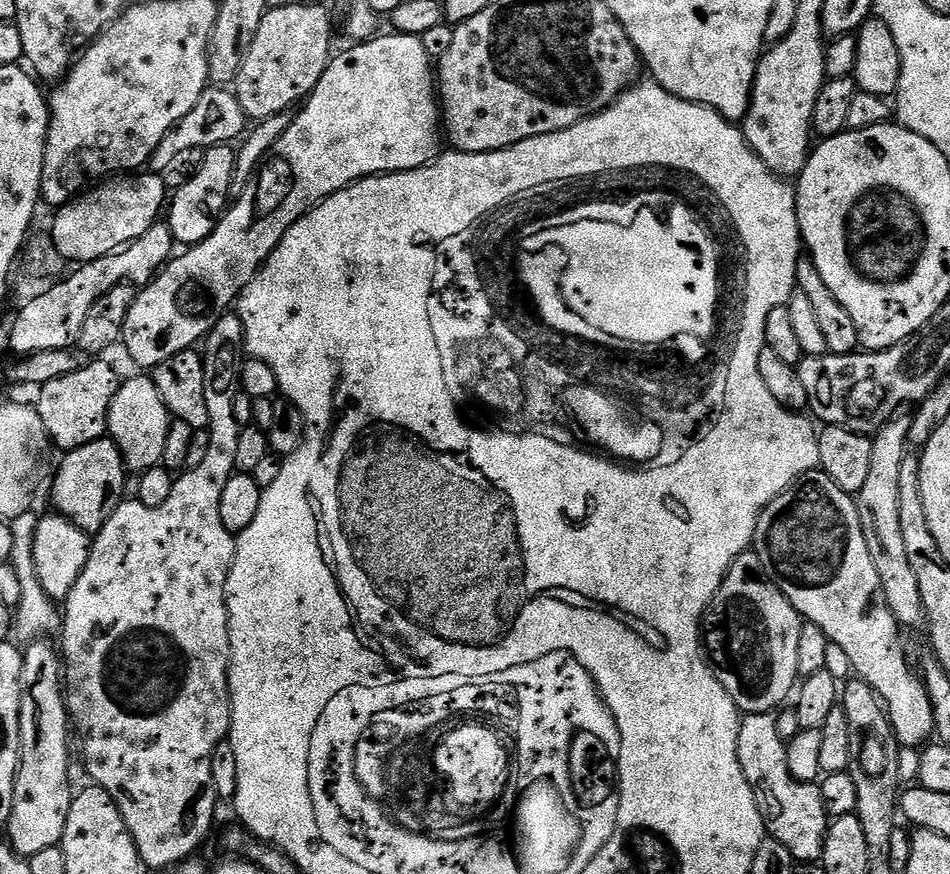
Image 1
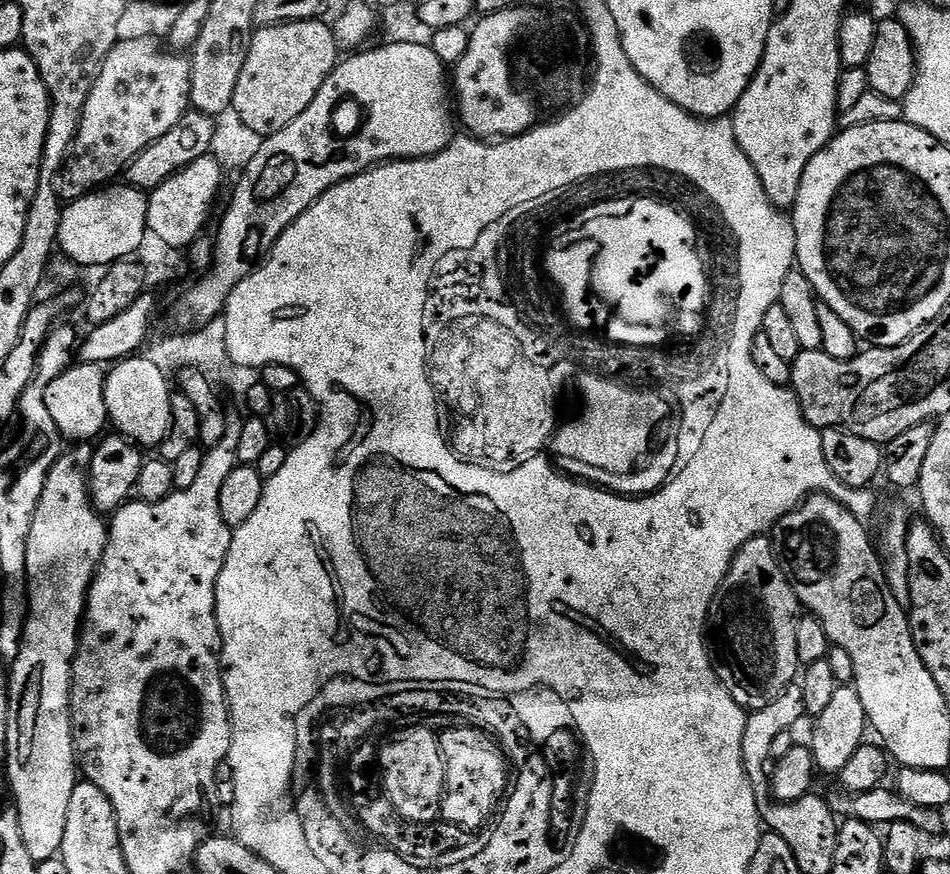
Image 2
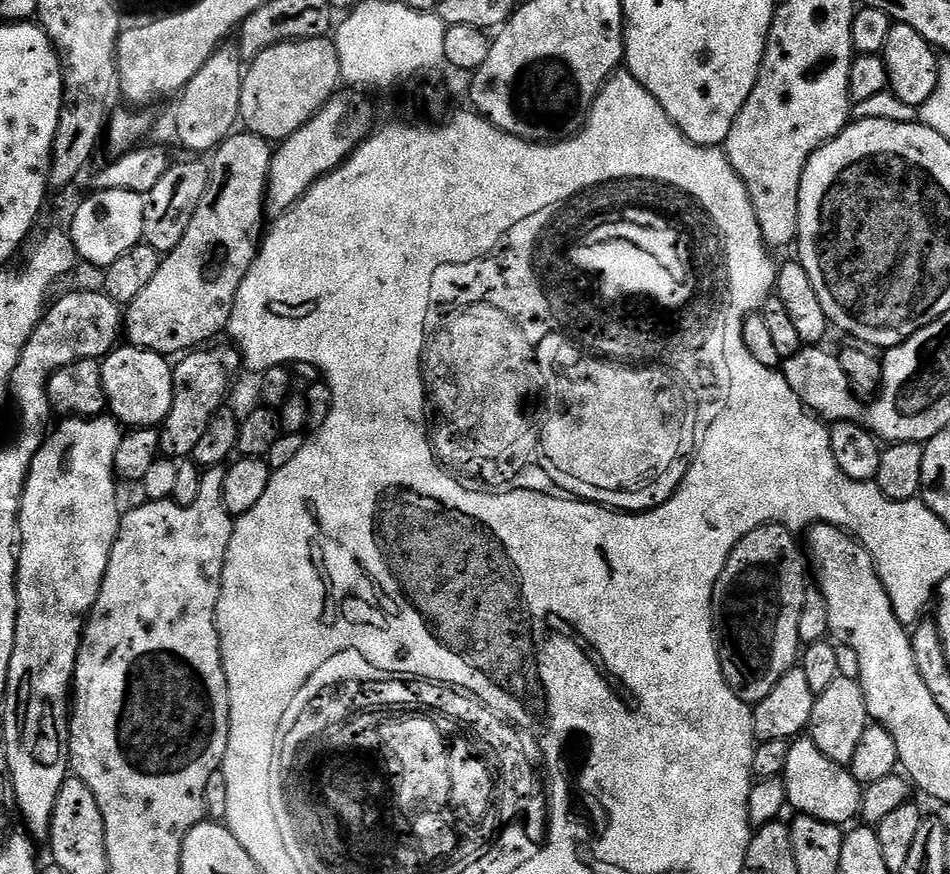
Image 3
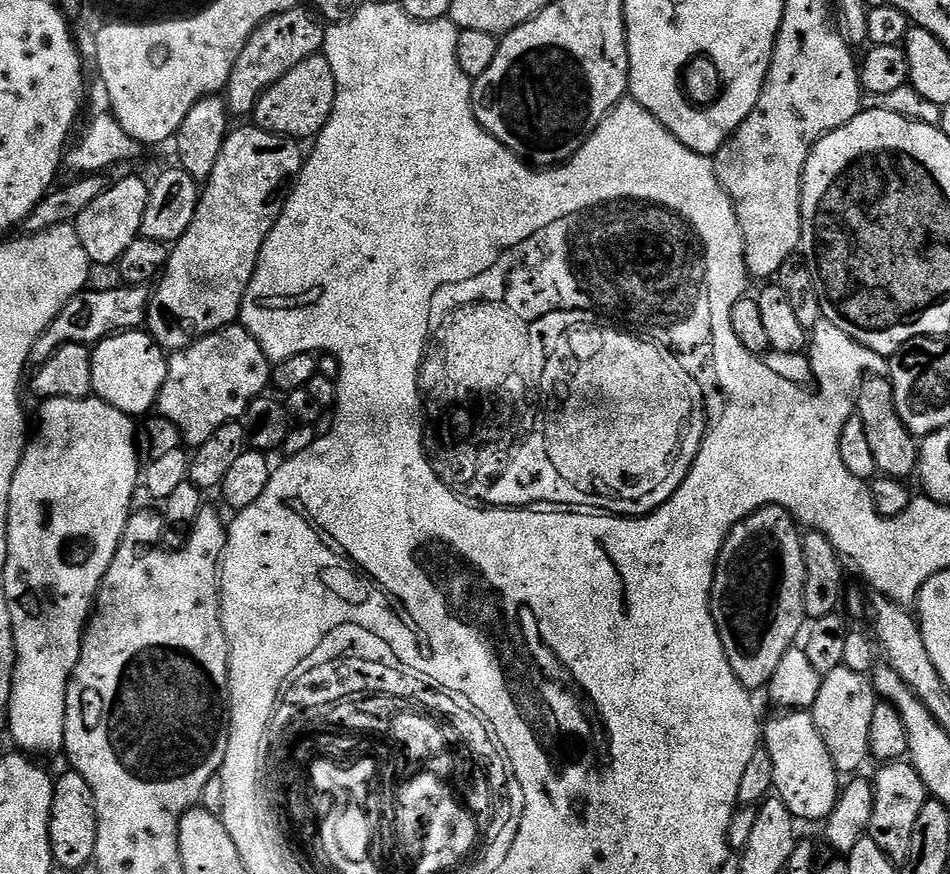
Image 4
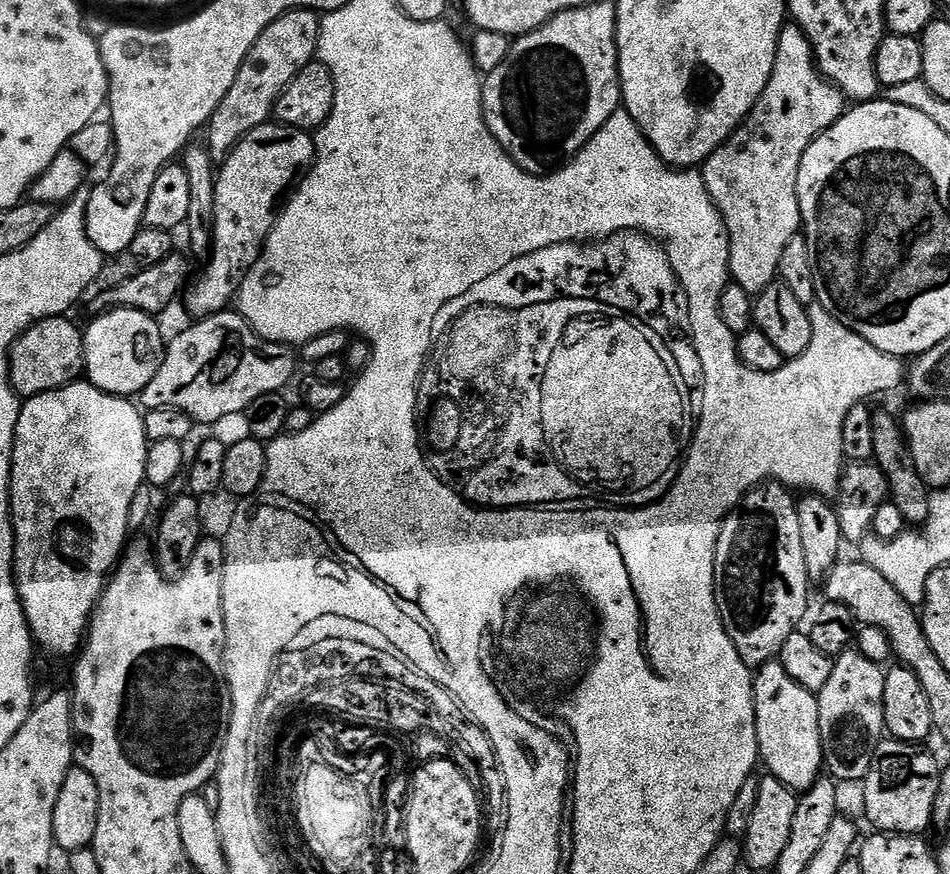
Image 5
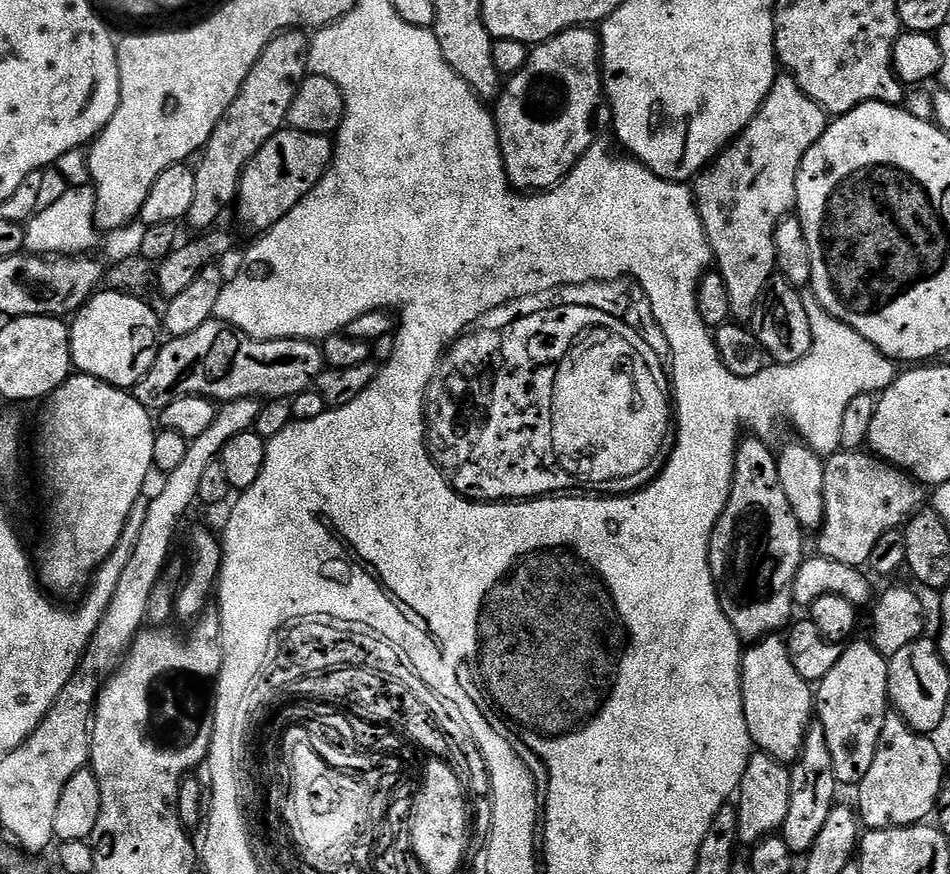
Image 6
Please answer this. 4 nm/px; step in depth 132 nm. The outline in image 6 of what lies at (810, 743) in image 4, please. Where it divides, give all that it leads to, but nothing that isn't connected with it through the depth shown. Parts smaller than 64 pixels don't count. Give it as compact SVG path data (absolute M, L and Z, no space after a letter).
M773 634L755 641L749 648L752 649L743 653L740 662L746 730L750 730L750 738L759 751L774 757L780 764L791 766L800 757L804 739L814 720L813 685L794 670L787 639Z

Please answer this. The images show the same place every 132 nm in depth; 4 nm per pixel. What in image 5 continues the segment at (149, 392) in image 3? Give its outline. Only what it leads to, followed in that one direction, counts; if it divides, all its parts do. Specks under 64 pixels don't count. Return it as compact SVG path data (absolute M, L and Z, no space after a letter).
M113 308L95 319L89 328L83 329L87 379L111 396L139 397L154 374L158 374L158 366L162 366L166 336L160 333L153 317L133 308Z

